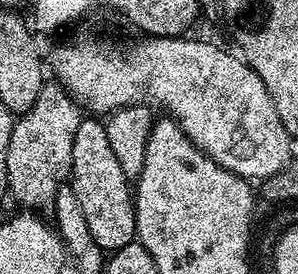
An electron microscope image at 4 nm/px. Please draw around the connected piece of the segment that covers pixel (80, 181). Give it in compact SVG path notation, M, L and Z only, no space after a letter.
M82 118L79 129L75 132L71 186L75 197L79 197L79 206L83 209L83 218L87 221L87 229L91 229L91 237L95 237L95 245L99 245L106 253L112 253L123 249L123 245L134 242L137 233L135 195L131 190L131 181L123 173L123 168L111 150L111 144L107 142L107 129L100 118Z

